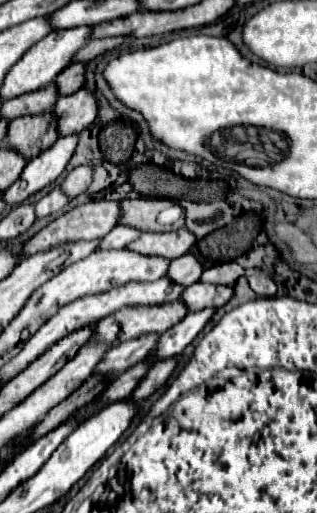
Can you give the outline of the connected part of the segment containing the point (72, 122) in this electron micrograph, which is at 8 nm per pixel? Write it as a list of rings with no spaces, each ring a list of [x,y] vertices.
[[[79,88],[57,100],[55,114],[59,116],[59,134],[79,134],[97,116],[97,98],[87,88]]]

